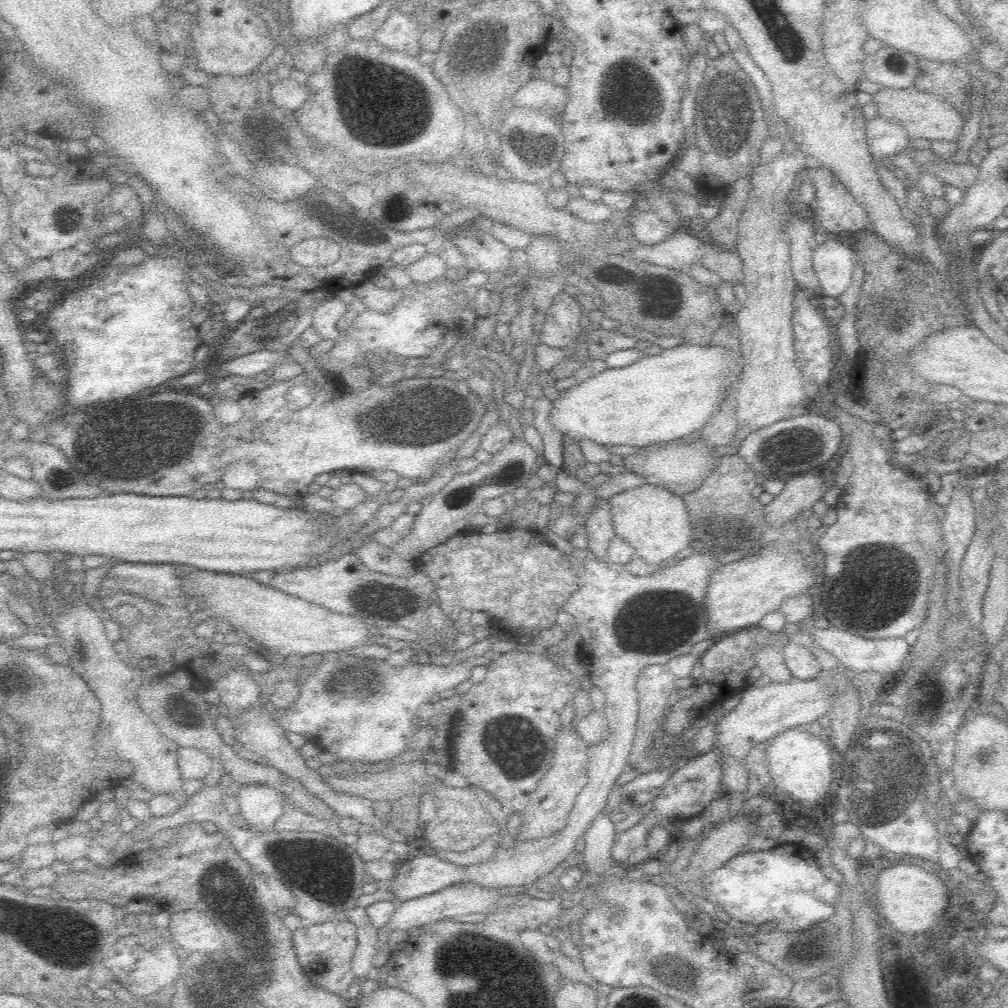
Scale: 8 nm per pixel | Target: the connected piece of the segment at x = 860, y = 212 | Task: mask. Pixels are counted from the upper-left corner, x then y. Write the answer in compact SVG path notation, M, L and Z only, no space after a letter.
M824 168L818 170L804 170L800 182L810 180L816 186L816 198L810 204L814 222L828 232L860 232L869 228L870 218L848 192L840 180Z

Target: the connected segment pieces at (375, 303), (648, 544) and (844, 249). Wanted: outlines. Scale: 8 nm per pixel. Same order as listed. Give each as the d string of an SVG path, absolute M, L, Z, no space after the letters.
M365 280L360 284L352 288L354 298L360 298L360 300L354 300L355 306L358 306L358 302L366 304L368 310L374 310L374 312L388 312L388 310L394 310L394 304L398 304L402 300L402 290L386 290L386 288L378 288L374 282Z
M642 484L618 492L609 499L615 533L628 540L630 546L642 550L642 554L654 554L656 560L668 560L690 544L692 526L688 520L688 510L680 496L654 484Z
M820 244L814 250L814 270L822 282L824 296L840 296L851 285L856 268L855 250L846 244Z

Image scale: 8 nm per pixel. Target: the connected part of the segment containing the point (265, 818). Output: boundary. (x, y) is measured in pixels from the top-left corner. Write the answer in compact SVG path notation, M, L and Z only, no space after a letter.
M244 784L237 794L244 820L256 832L266 832L282 814L286 795L267 784Z

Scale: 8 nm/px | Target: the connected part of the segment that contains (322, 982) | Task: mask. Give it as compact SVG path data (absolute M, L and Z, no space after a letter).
M328 920L308 928L298 928L294 932L294 948L302 970L308 978L334 994L348 990L354 974L350 972L350 962L356 948L356 926L348 920Z

